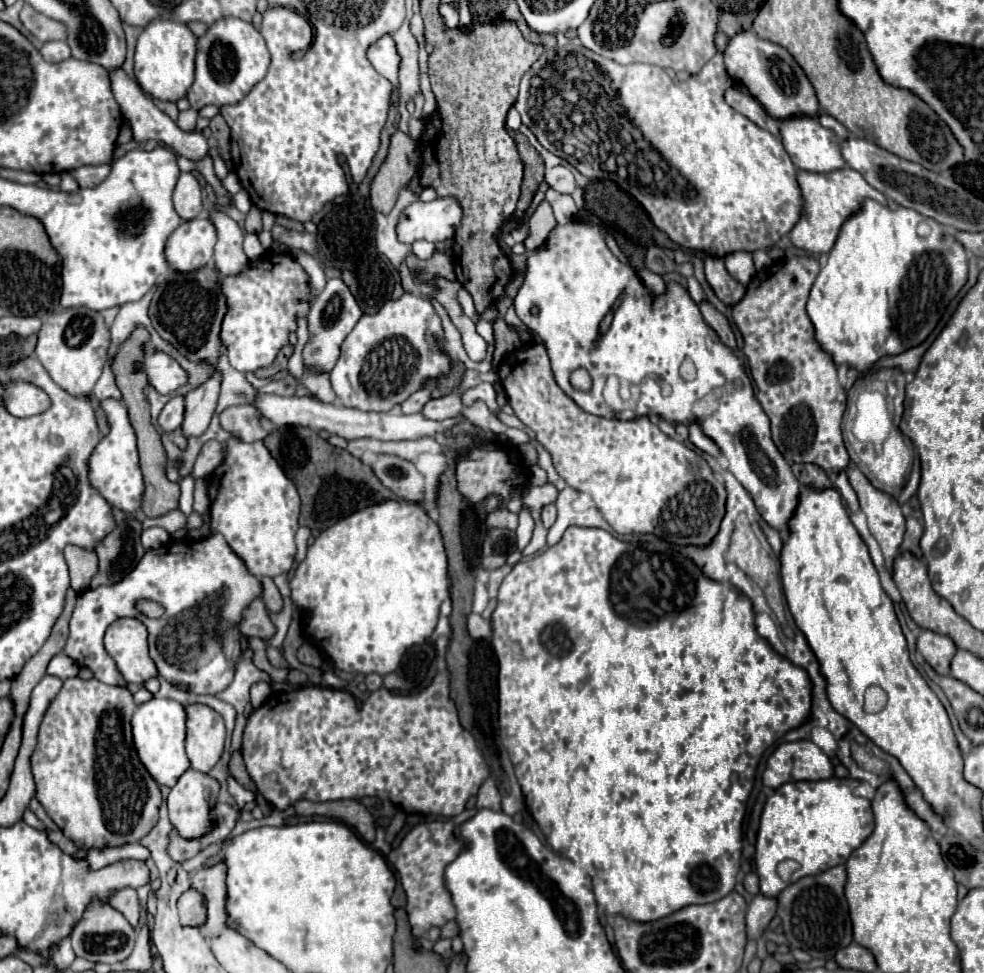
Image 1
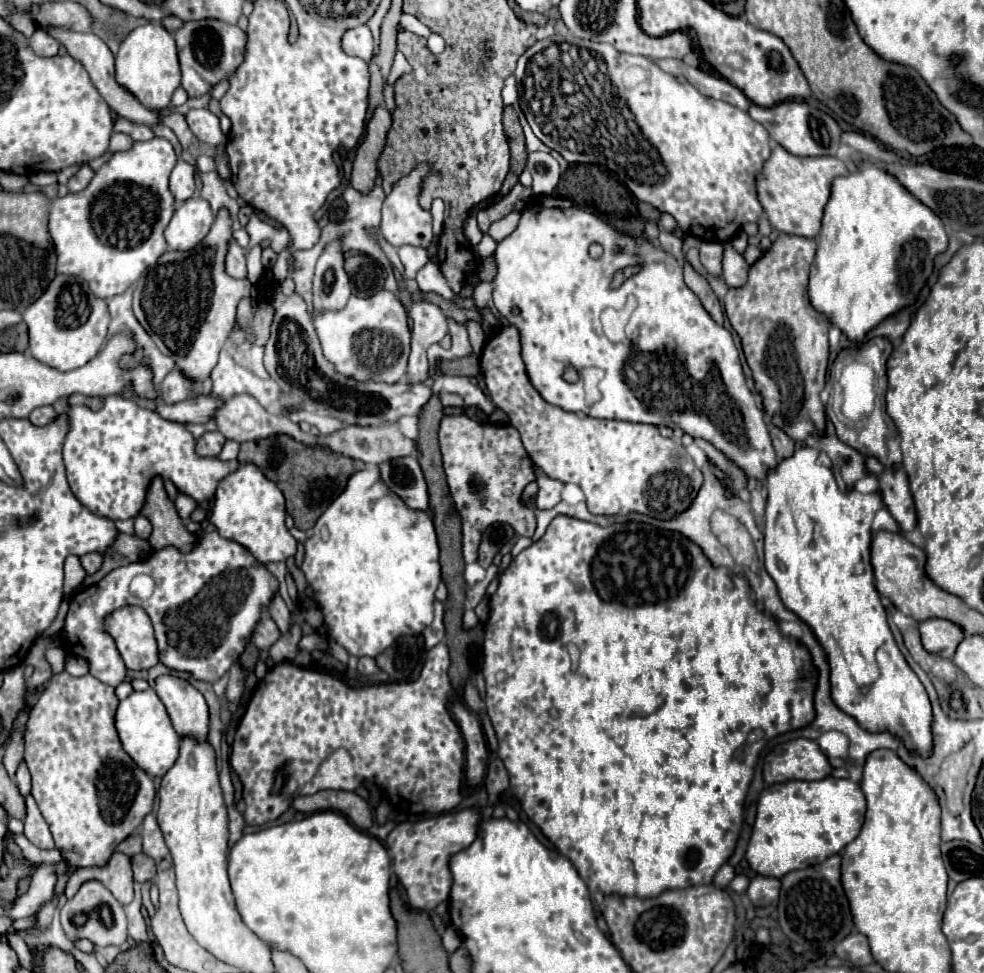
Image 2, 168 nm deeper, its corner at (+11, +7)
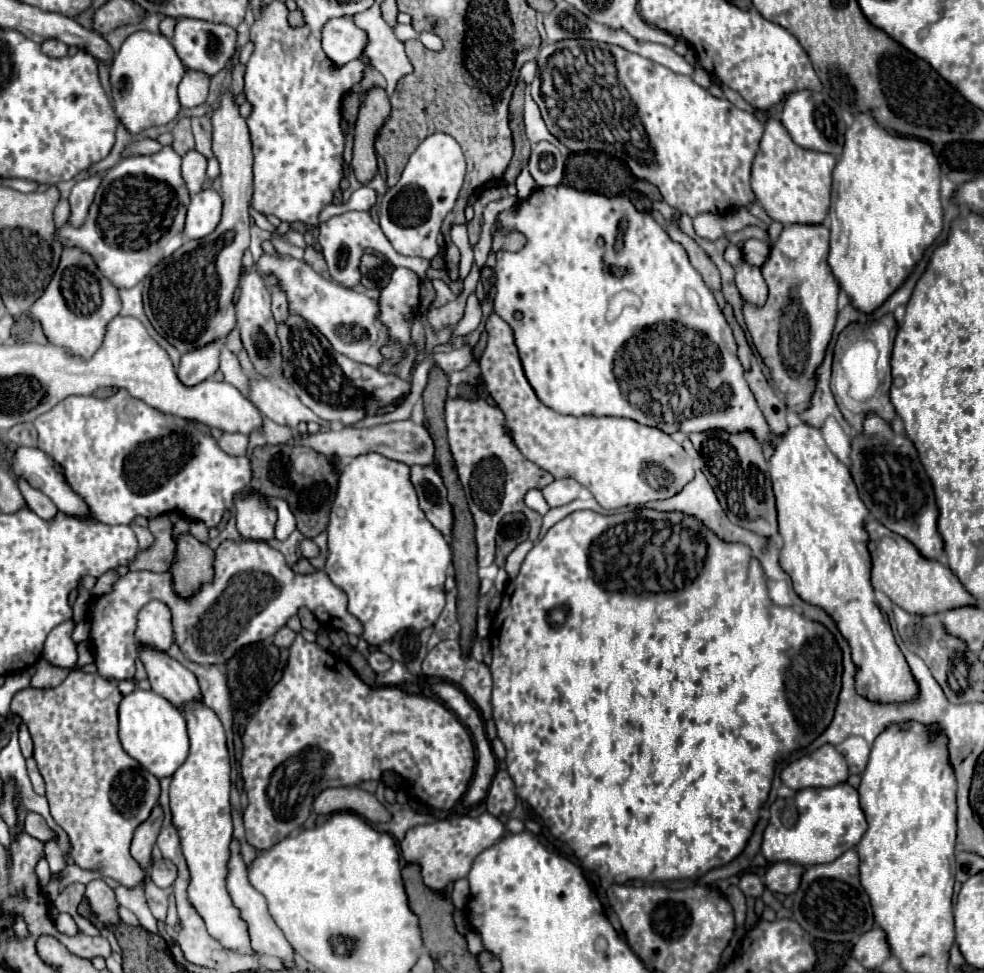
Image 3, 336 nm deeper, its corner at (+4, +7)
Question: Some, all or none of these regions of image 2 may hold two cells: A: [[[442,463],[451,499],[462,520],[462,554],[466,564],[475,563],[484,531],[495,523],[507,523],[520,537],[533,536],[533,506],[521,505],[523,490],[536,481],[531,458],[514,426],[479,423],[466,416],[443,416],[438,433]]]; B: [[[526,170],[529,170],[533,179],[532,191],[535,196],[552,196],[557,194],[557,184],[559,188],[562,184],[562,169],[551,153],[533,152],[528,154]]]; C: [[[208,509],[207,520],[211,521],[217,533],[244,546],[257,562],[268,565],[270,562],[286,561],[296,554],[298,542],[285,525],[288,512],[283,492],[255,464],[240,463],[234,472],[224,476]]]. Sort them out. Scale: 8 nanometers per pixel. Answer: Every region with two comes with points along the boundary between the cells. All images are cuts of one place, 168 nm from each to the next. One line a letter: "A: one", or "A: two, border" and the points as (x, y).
A: one
B: one
C: one

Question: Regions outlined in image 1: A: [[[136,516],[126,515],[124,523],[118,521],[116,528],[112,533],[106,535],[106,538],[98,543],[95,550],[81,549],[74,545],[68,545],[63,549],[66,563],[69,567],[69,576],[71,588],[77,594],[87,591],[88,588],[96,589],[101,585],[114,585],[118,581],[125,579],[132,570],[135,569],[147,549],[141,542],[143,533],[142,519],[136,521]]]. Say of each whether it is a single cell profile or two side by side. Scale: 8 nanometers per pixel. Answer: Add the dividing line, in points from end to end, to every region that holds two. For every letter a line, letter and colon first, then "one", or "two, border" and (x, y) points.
A: two, border (95, 550), (94, 552), (98, 559), (98, 569), (90, 580), (90, 587)

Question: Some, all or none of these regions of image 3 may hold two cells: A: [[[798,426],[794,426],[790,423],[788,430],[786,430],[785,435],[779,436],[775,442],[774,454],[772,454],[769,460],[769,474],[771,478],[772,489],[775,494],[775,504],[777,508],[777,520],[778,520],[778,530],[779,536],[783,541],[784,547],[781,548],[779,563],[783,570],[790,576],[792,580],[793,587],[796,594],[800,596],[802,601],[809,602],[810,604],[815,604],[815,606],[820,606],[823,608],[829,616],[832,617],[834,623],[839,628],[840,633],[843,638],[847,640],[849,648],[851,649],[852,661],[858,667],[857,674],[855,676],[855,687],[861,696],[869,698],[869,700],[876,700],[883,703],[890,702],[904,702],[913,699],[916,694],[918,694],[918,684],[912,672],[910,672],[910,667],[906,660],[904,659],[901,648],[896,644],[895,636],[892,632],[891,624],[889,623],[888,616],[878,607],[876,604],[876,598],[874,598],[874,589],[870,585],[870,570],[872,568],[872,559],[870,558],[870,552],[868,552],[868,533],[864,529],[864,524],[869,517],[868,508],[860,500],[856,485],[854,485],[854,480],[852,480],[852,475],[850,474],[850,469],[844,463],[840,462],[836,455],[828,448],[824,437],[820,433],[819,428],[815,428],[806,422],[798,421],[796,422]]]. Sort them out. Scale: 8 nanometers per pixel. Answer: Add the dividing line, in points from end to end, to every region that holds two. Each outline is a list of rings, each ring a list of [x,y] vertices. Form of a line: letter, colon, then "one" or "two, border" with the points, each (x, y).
A: one

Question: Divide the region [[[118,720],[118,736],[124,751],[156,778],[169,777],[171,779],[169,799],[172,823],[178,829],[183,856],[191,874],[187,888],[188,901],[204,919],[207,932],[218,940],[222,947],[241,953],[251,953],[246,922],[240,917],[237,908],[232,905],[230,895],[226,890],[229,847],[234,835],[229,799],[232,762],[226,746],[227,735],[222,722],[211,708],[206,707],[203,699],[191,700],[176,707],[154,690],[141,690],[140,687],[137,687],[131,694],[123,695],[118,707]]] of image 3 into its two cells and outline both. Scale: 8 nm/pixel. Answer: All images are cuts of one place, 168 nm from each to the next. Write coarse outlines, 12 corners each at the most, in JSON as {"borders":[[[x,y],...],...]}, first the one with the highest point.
{"borders":[[[137,687],[118,707],[122,748],[172,777],[189,753],[179,707]],[[180,705],[189,753],[170,777],[188,901],[222,947],[251,953],[226,890],[233,835],[227,735]]]}

